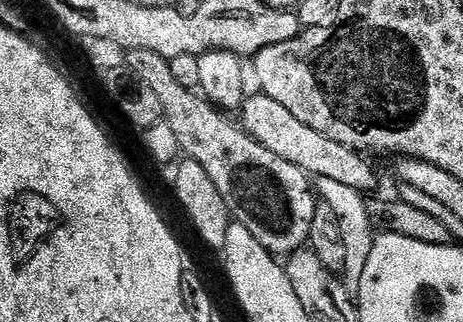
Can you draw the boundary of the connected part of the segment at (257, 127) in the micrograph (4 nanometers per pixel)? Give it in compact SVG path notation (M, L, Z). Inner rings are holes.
M255 92L255 95L252 93L244 98L241 114L241 125L250 138L269 148L269 152L281 156L281 160L297 164L297 168L304 170L312 179L338 180L340 184L346 184L364 196L375 192L370 190L378 188L379 178L360 151L345 144L337 144L337 140L329 140L329 136L321 136L321 132L309 128L309 124L301 124L301 120L297 120L297 116L289 112L289 108L277 104L273 96L262 92Z

